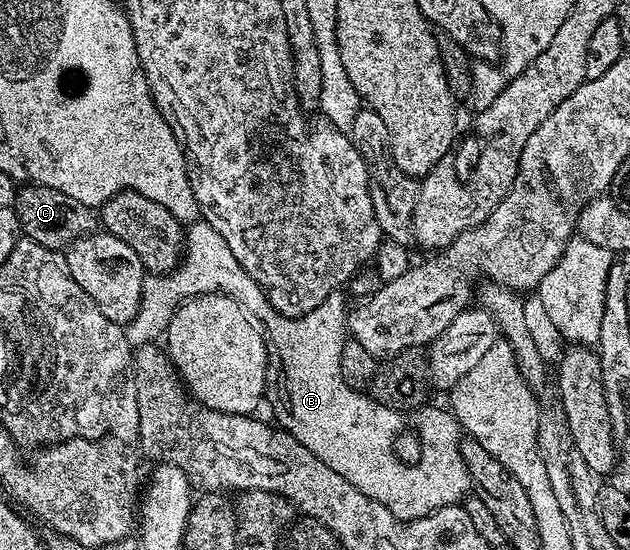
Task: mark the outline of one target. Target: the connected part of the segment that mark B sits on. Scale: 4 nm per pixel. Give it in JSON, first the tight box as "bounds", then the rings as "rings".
{"bounds":[124,219,469,519],"rings":[[[204,219],[194,220],[185,229],[185,248],[176,267],[167,273],[146,276],[139,299],[139,311],[133,322],[124,326],[129,344],[134,347],[152,345],[158,339],[164,338],[177,308],[188,298],[202,297],[204,293],[225,293],[228,297],[234,297],[260,322],[267,334],[268,344],[277,348],[275,361],[281,364],[281,374],[277,377],[275,392],[281,397],[281,405],[289,405],[289,426],[285,428],[285,432],[293,434],[296,441],[301,441],[303,447],[323,459],[323,463],[327,463],[331,471],[339,471],[343,479],[359,487],[359,491],[374,497],[379,503],[388,505],[390,511],[398,517],[412,519],[434,513],[436,509],[445,506],[445,477],[469,477],[467,463],[463,461],[461,454],[463,434],[459,426],[453,425],[453,417],[447,410],[422,407],[412,414],[412,428],[417,432],[422,454],[419,455],[418,464],[402,464],[398,462],[394,449],[397,437],[403,432],[400,423],[402,414],[395,409],[383,409],[378,401],[367,399],[364,392],[351,391],[340,377],[339,359],[343,344],[341,302],[346,297],[344,292],[327,295],[327,299],[319,303],[317,311],[307,311],[307,315],[302,317],[283,316],[279,311],[275,311],[275,307],[271,307],[261,285],[255,283],[255,279],[247,275],[247,271],[243,271],[239,259],[235,259],[231,247],[227,247],[227,239],[223,239],[223,235],[219,235],[219,231],[215,231],[215,227],[211,227]]]}

